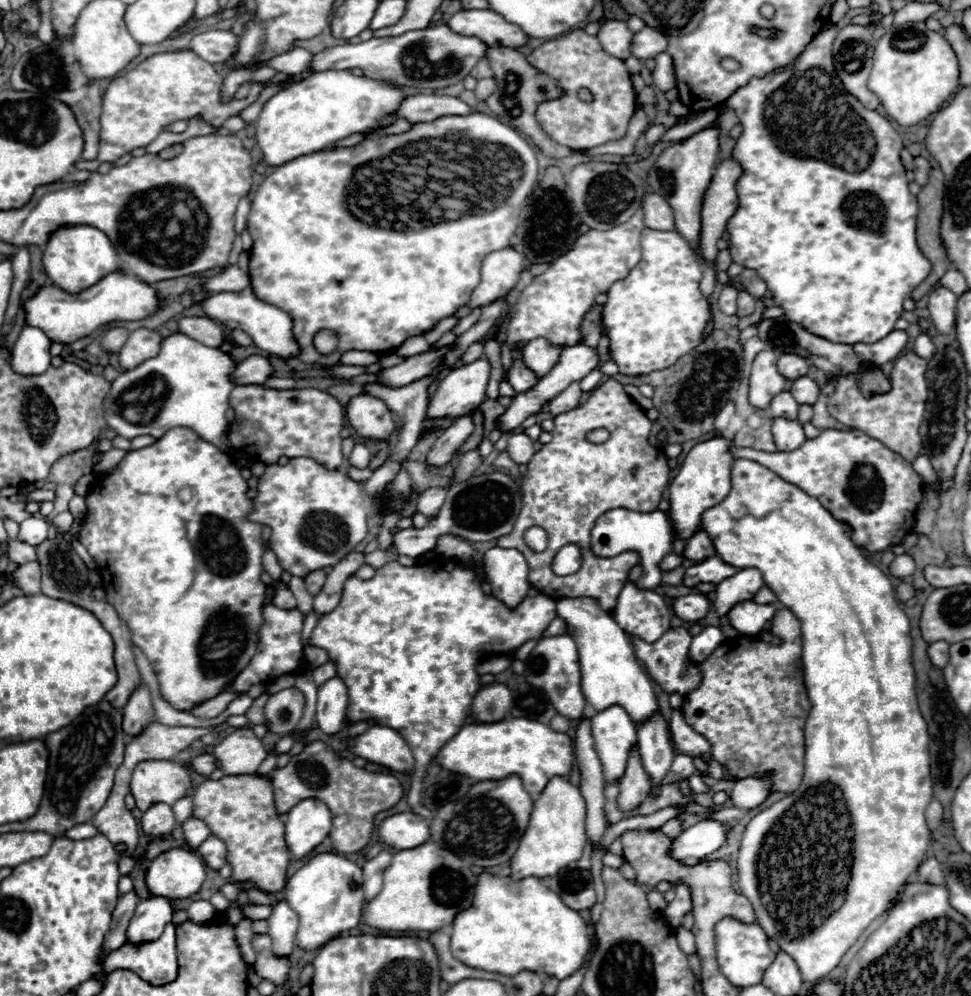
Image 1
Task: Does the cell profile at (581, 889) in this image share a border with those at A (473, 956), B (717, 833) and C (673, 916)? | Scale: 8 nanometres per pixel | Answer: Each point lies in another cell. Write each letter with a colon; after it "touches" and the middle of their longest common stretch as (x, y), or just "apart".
A: touches (559, 897)
B: apart
C: apart

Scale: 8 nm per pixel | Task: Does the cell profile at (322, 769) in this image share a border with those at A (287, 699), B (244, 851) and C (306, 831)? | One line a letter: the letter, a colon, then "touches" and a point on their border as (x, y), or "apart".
A: apart
B: touches (273, 797)
C: touches (319, 800)

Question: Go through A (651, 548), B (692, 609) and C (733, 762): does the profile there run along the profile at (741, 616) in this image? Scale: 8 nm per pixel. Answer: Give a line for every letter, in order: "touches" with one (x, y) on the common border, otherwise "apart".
A: apart
B: apart
C: touches (746, 634)

